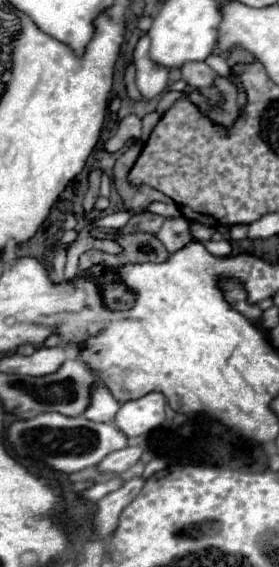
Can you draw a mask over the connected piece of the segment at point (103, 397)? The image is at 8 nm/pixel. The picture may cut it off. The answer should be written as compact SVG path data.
M96 383L90 395L92 395L92 401L90 401L90 407L84 411L84 417L98 423L114 423L120 403L112 397L112 393L102 383Z

